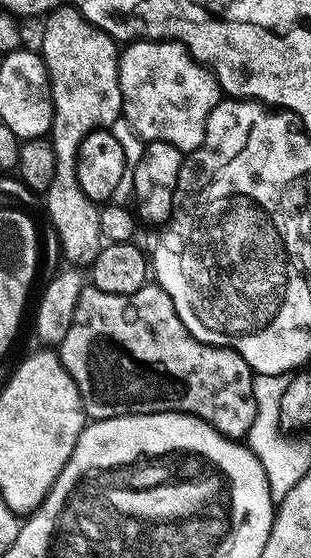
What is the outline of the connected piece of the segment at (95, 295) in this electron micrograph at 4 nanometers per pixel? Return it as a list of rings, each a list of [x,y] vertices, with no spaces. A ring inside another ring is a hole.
[[[145,285],[142,289],[138,289],[129,295],[102,293],[94,286],[85,286],[83,293],[78,297],[78,305],[74,309],[74,321],[70,325],[66,337],[58,344],[58,354],[66,373],[70,373],[70,377],[74,377],[74,385],[78,385],[78,393],[82,397],[84,413],[89,420],[177,411],[183,415],[193,415],[202,421],[206,421],[215,431],[235,441],[243,440],[250,427],[254,425],[256,401],[254,399],[254,385],[252,384],[254,378],[252,366],[236,351],[229,351],[227,347],[211,347],[209,343],[203,343],[193,337],[186,329],[186,325],[182,325],[182,317],[178,317],[178,313],[174,309],[174,301],[170,301],[170,297],[158,286]]]

